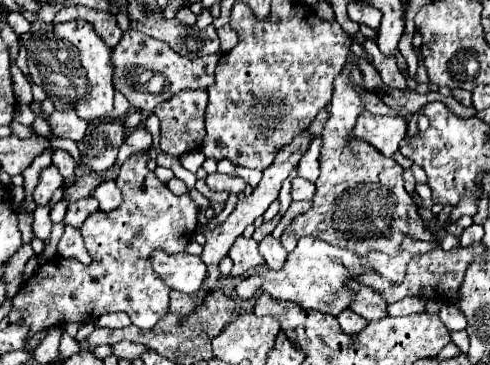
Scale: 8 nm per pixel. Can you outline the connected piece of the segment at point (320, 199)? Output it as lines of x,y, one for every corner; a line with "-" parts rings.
350,53
334,81
330,119
322,131
324,145
320,153
320,177
314,183
316,193
312,199
312,209
298,215
280,237
280,243
288,253
294,251
298,239
304,235
358,253
370,251
370,239
382,237
380,251
386,251
388,255
400,251
402,235
406,235
406,231
410,231
410,235
418,235
418,239
430,239
430,235
422,231
418,207
404,189
402,167
394,159
378,155
378,151
374,151
374,147
366,147
366,143
358,143
358,151
346,143
346,139
350,139
354,119
358,119
364,109
358,93
360,89
362,71
356,67
354,53

